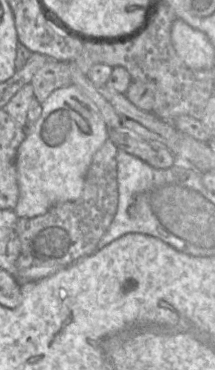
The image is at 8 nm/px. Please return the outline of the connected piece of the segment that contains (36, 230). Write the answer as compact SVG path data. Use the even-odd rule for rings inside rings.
M108 139L95 153L87 171L80 198L56 204L45 214L19 217L16 232L20 254L68 267L97 251L99 242L110 227L118 209L119 192L116 154L118 148Z

